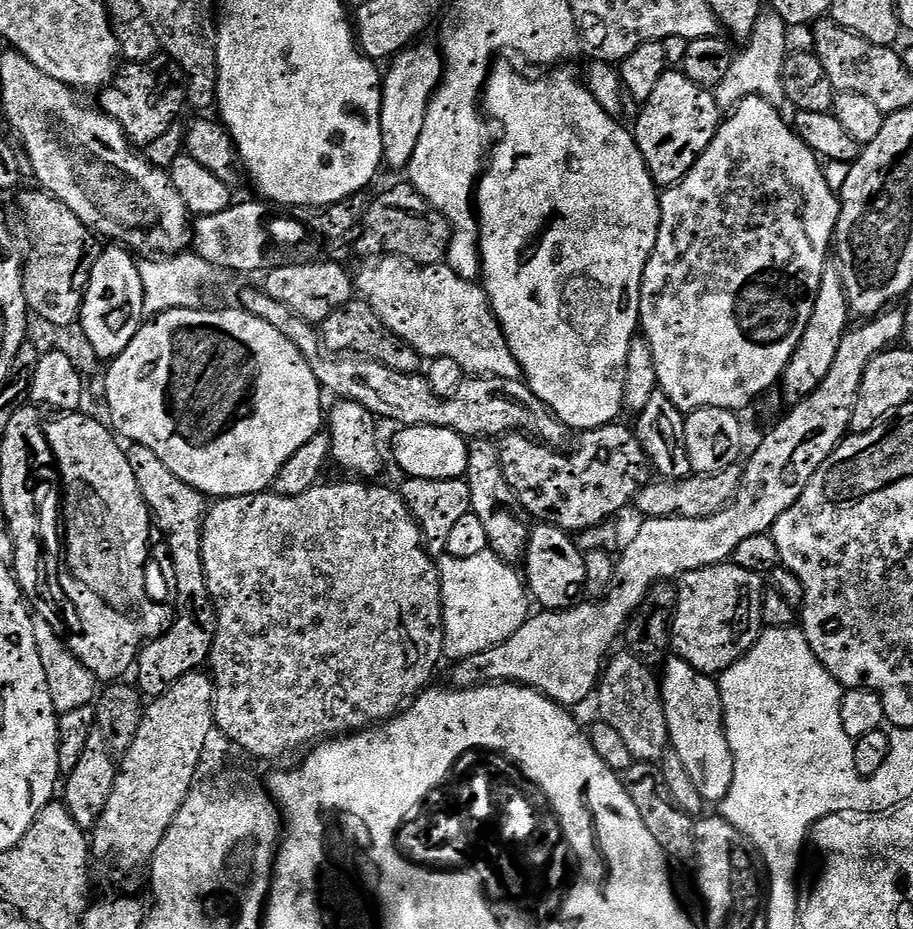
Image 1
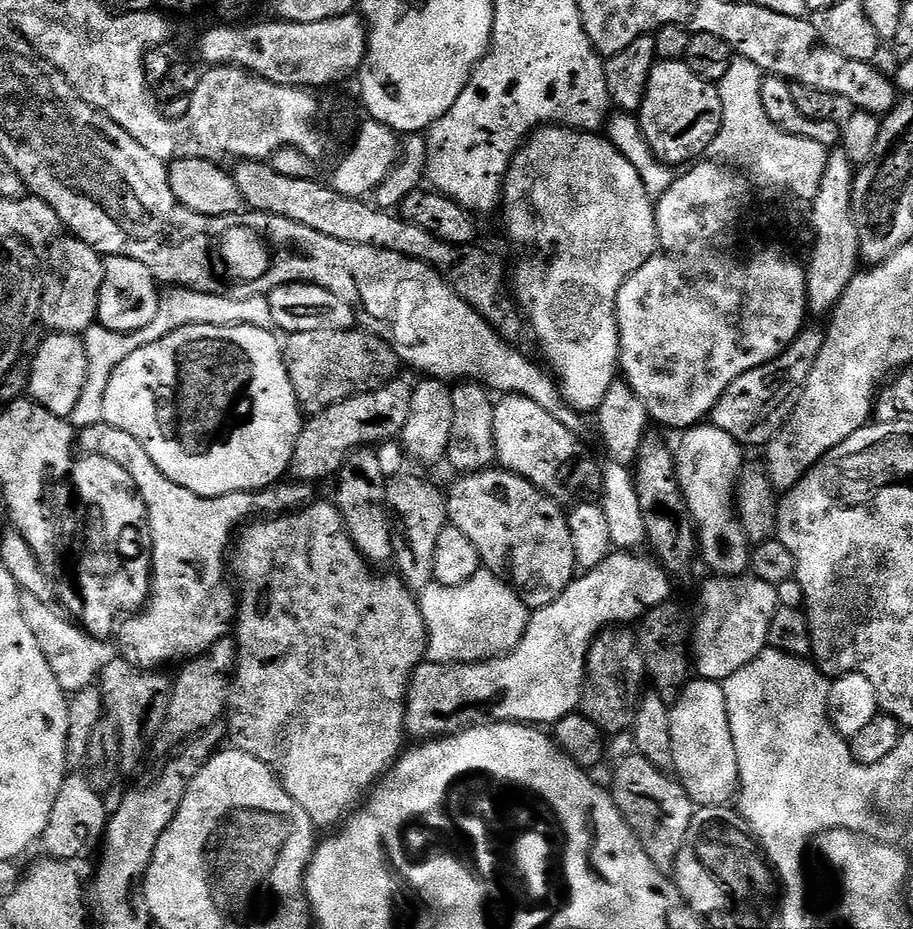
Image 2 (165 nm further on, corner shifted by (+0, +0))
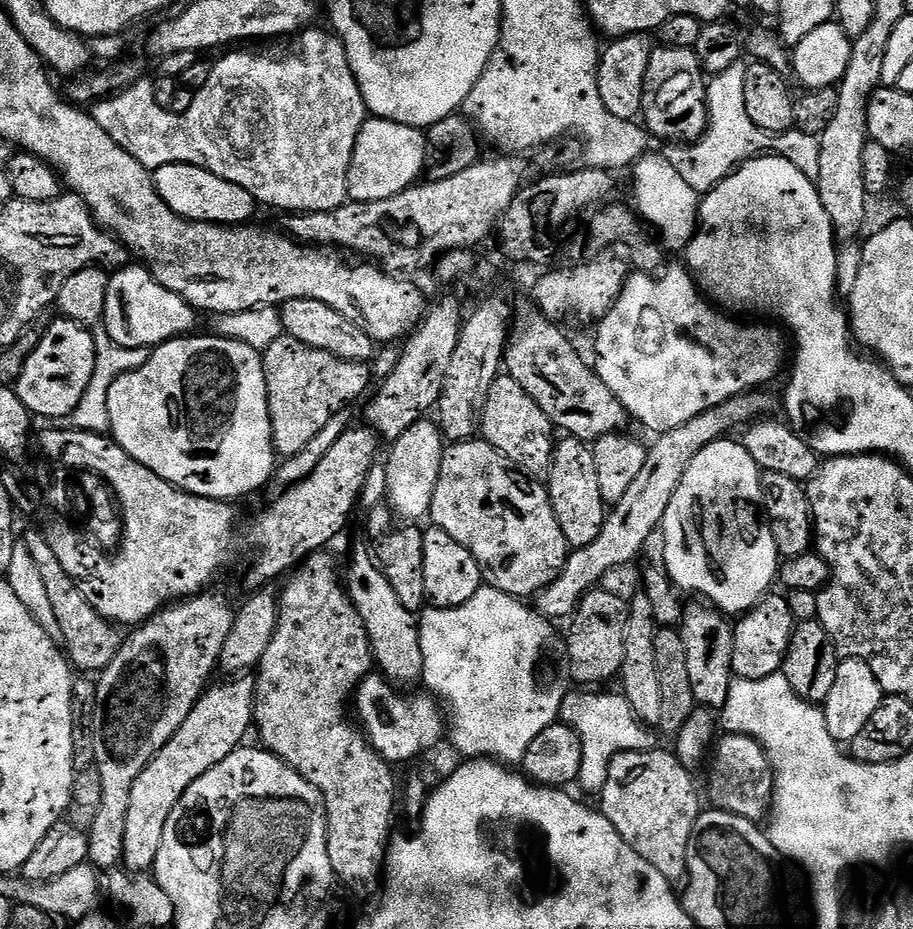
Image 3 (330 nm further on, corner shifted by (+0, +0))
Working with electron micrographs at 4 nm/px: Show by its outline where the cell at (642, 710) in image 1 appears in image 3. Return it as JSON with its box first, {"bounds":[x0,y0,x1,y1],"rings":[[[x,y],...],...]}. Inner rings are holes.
{"bounds":[568,586,627,686],"rings":[[[597,586],[581,598],[580,605],[570,617],[568,628],[568,672],[580,686],[604,686],[607,680],[615,681],[622,670],[622,658],[626,654],[627,599],[607,592],[604,586]]]}

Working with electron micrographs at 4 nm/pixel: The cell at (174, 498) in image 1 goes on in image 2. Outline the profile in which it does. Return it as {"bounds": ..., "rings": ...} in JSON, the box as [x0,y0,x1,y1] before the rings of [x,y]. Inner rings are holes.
{"bounds":[76,423,314,670],"rings":[[[105,423],[79,429],[76,448],[81,453],[110,458],[118,462],[118,466],[122,466],[126,474],[130,474],[133,484],[136,485],[136,491],[144,499],[144,505],[148,511],[148,521],[152,531],[150,545],[152,590],[143,609],[129,615],[118,628],[119,655],[134,667],[145,670],[160,670],[168,666],[164,664],[172,664],[175,660],[187,662],[194,656],[201,656],[203,652],[210,650],[210,646],[214,646],[214,642],[225,639],[233,631],[238,611],[238,592],[233,585],[232,588],[228,585],[228,576],[230,580],[230,545],[238,529],[253,518],[295,512],[296,509],[311,504],[314,500],[313,485],[299,482],[277,482],[271,484],[269,488],[261,488],[258,492],[199,496],[194,494],[194,490],[186,490],[186,486],[178,486],[178,482],[170,482],[170,478],[166,478],[166,474],[162,474],[162,470],[154,466],[150,454],[146,454],[138,438],[126,434],[126,430],[118,430],[118,426]]]}

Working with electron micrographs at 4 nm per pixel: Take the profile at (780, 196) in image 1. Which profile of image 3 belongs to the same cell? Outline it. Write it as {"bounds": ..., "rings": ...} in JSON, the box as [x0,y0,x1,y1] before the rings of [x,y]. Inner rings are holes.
{"bounds":[594,266,785,434],"rings":[[[668,266],[656,275],[633,271],[614,306],[599,321],[594,359],[596,373],[614,390],[618,402],[622,402],[635,423],[637,420],[645,424],[652,434],[674,430],[674,426],[682,426],[690,422],[690,418],[698,418],[698,414],[730,398],[768,386],[779,374],[784,364],[785,333],[771,323],[739,324],[731,318],[736,319],[710,303],[687,267]]]}

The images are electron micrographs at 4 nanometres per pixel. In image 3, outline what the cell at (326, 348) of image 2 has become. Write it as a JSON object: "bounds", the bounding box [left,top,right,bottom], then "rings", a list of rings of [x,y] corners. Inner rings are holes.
{"bounds":[262,334,374,458],"rings":[[[287,334],[278,337],[262,355],[272,419],[272,444],[284,458],[303,450],[334,414],[352,406],[348,404],[354,403],[374,380],[365,361],[343,360],[326,350],[306,346],[306,342],[298,342]]]}

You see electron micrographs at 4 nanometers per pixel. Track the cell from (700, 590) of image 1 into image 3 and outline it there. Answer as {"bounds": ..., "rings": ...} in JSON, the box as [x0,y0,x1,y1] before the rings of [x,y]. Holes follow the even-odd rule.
{"bounds":[733,595,797,680],"rings":[[[765,595],[735,621],[733,673],[742,680],[761,680],[777,675],[784,667],[784,659],[792,641],[797,618],[791,612],[787,595]]]}

